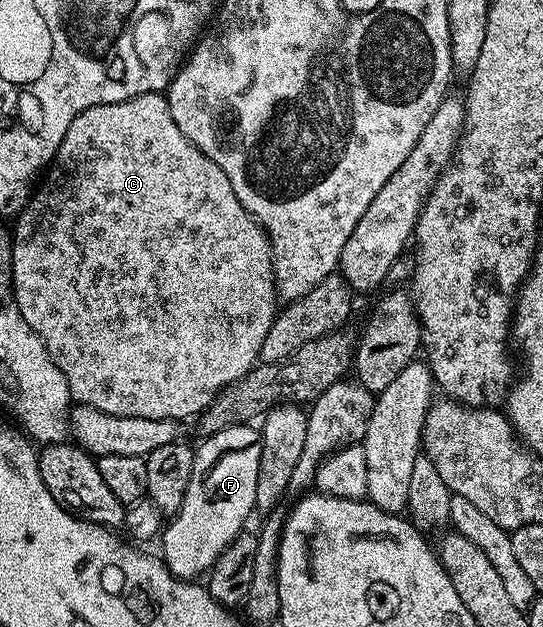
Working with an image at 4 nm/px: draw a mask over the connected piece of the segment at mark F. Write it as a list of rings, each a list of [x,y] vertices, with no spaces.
[[[242,423],[236,427],[226,427],[216,435],[206,436],[200,447],[194,448],[195,460],[193,473],[189,477],[189,489],[185,489],[185,501],[177,515],[170,516],[169,522],[161,532],[163,564],[175,574],[176,579],[198,580],[206,576],[212,565],[221,557],[221,553],[244,530],[243,527],[256,510],[255,494],[257,493],[257,469],[259,468],[259,443],[254,426]]]

